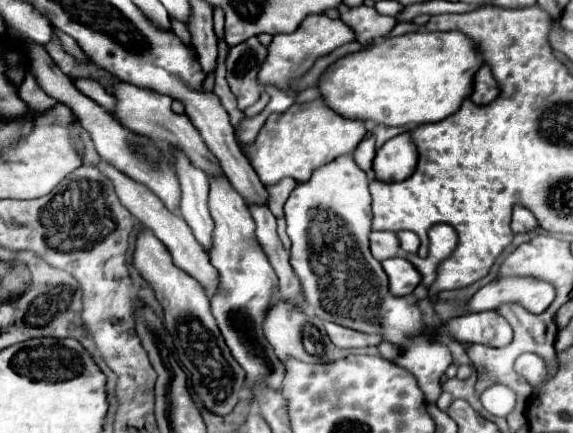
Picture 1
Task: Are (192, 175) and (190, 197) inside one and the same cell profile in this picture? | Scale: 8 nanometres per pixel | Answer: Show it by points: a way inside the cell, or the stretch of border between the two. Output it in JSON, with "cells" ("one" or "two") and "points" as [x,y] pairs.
{"cells":"one","points":[[185,178]]}

